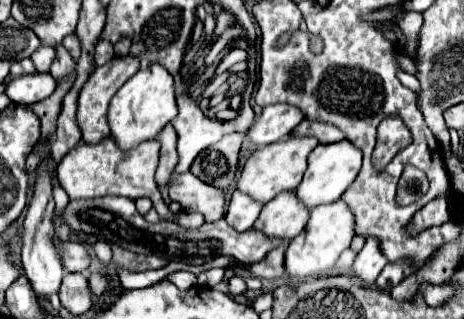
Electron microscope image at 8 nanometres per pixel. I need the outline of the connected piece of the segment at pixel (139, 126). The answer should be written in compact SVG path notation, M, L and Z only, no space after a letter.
M150 64L144 70L138 70L126 84L114 94L108 108L110 132L116 138L122 150L136 148L140 142L156 138L156 134L176 118L176 94L172 74L162 64Z

